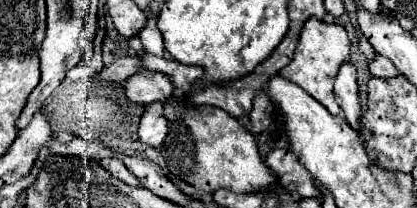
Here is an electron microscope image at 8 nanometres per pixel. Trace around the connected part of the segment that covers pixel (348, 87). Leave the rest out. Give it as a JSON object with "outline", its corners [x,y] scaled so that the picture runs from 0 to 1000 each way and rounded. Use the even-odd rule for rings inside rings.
{"outline":[[[842,298],[818,308],[803,375],[803,481],[827,538],[827,577],[856,625],[866,567],[866,500],[856,452],[856,346]]]}

